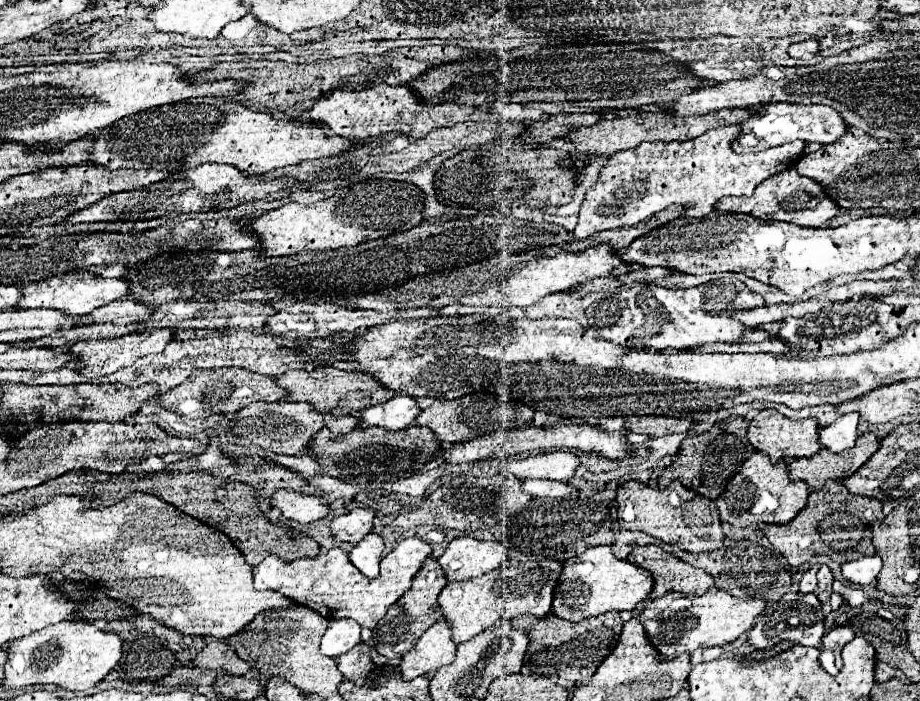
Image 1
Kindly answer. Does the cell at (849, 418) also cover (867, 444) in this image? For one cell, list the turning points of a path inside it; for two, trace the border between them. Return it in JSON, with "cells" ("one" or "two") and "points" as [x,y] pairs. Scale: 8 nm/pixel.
{"cells":"two","points":[[821,447],[827,447],[830,451],[840,454],[842,451],[851,449],[855,445],[856,439],[859,437],[860,433]]}

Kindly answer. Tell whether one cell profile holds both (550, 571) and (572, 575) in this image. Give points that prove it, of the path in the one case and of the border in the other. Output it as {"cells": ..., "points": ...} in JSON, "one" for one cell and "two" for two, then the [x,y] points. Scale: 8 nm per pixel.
{"cells":"two","points":[[551,612],[556,585],[557,582],[560,580],[560,575],[563,571],[563,562]]}

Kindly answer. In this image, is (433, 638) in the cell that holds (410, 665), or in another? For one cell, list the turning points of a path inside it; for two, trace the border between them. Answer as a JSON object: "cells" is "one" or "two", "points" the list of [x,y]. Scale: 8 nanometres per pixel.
{"cells":"one","points":[[422,653]]}

